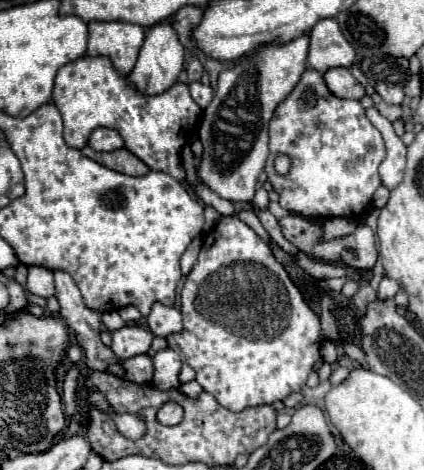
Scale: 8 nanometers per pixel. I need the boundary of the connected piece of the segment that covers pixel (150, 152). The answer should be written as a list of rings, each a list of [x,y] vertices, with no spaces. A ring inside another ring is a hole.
[[[85,55],[57,71],[53,101],[63,115],[65,141],[69,147],[83,149],[91,131],[97,127],[117,129],[125,141],[125,149],[137,155],[151,171],[169,173],[179,181],[185,179],[181,149],[191,139],[189,134],[197,132],[203,115],[201,107],[191,99],[187,83],[177,81],[159,95],[143,95],[129,83],[127,75],[119,75],[119,71],[111,67],[111,59],[91,59]]]

